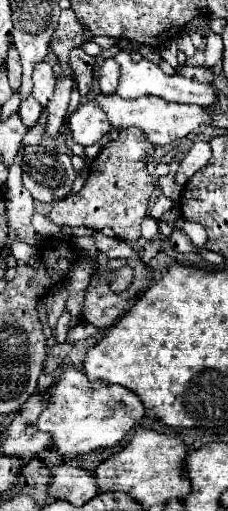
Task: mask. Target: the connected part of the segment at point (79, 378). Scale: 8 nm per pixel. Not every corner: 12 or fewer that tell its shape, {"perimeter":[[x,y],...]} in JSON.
{"perimeter":[[67,368],[37,426],[61,454],[115,448],[135,392]]}

